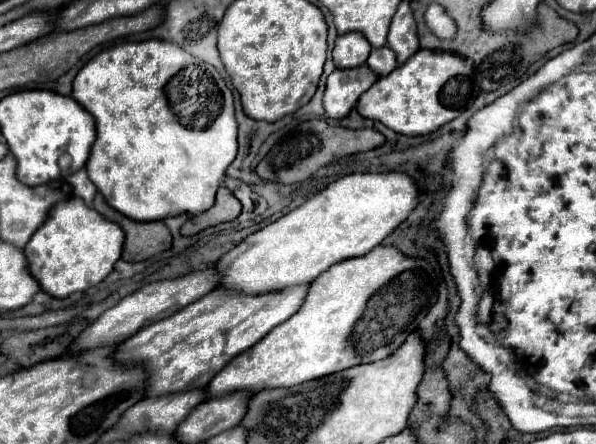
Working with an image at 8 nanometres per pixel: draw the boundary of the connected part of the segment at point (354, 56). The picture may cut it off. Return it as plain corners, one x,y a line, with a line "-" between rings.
359,32
343,34
335,40
333,62
337,68
355,68
367,60
369,52
371,44
367,42
367,38
363,38
363,34

